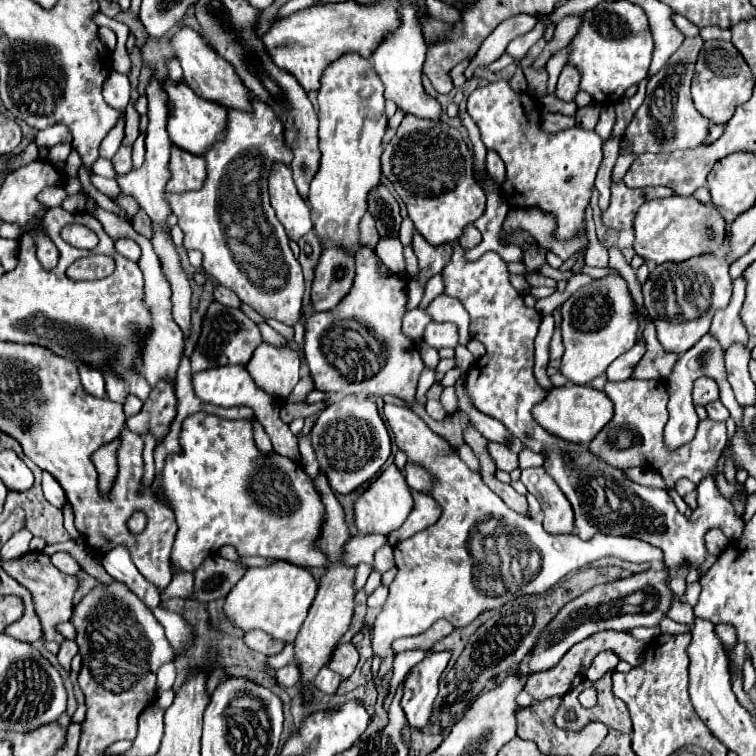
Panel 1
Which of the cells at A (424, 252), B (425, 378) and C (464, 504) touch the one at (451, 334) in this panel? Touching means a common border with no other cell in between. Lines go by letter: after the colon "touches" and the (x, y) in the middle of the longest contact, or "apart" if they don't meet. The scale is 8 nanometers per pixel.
A: apart
B: apart
C: apart

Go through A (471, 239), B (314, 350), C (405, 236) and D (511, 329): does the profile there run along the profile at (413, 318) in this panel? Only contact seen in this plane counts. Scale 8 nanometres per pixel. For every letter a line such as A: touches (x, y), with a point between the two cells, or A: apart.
A: apart
B: touches (403, 333)
C: apart
D: apart

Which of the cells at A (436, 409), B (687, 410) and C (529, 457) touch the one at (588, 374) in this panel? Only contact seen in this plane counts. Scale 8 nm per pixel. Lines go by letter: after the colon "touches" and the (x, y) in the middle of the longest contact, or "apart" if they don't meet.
A: apart
B: apart
C: apart

